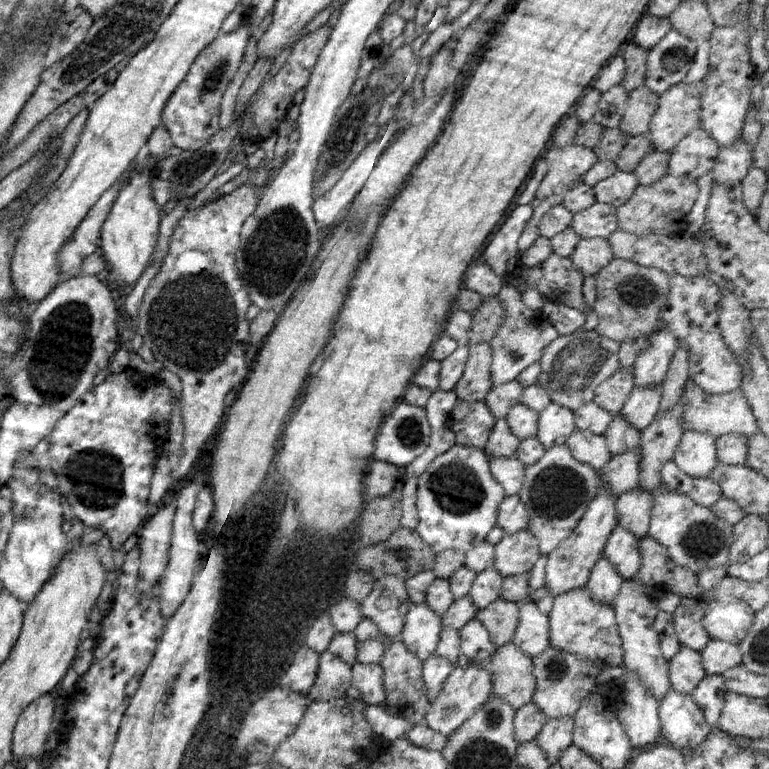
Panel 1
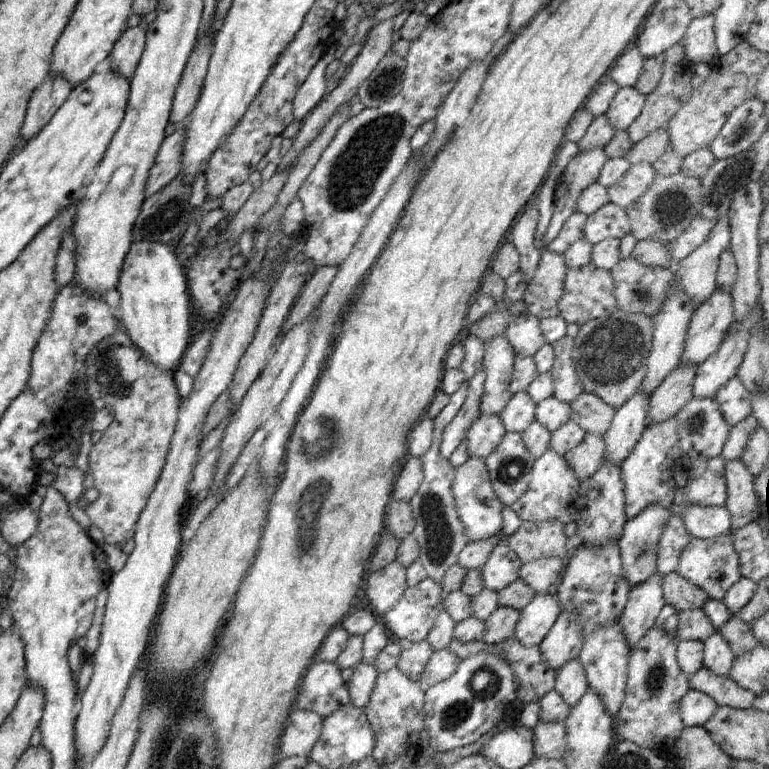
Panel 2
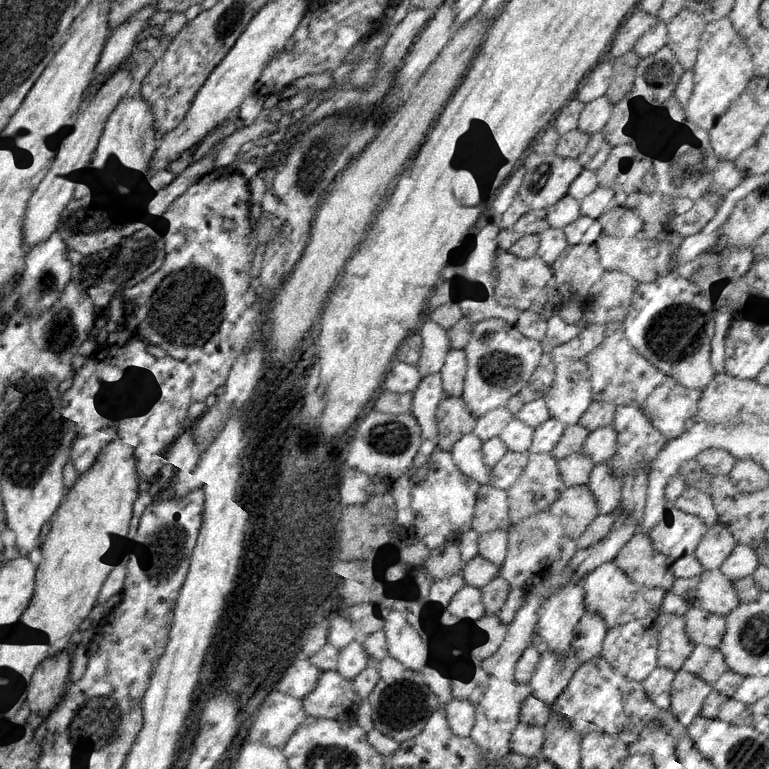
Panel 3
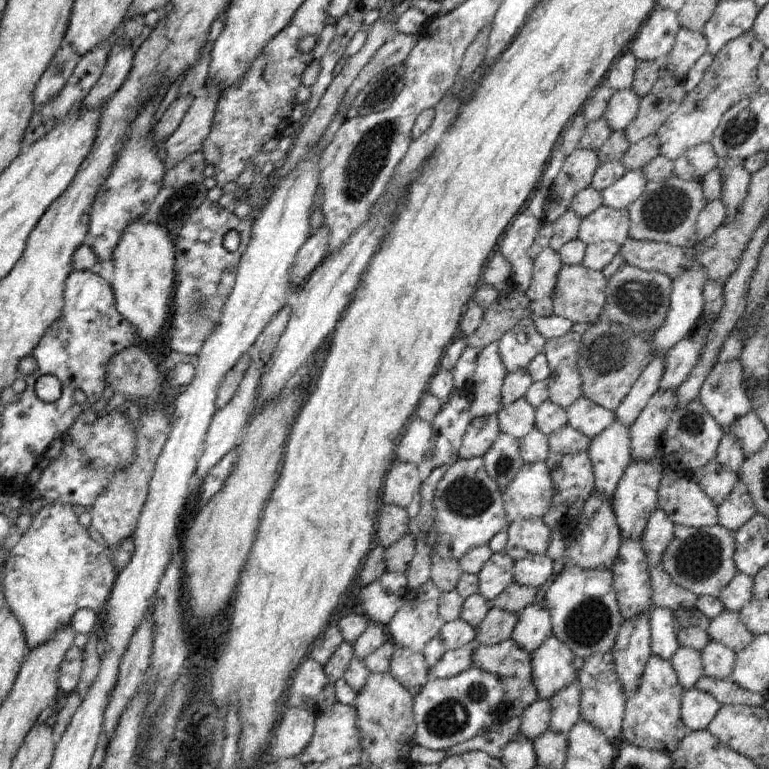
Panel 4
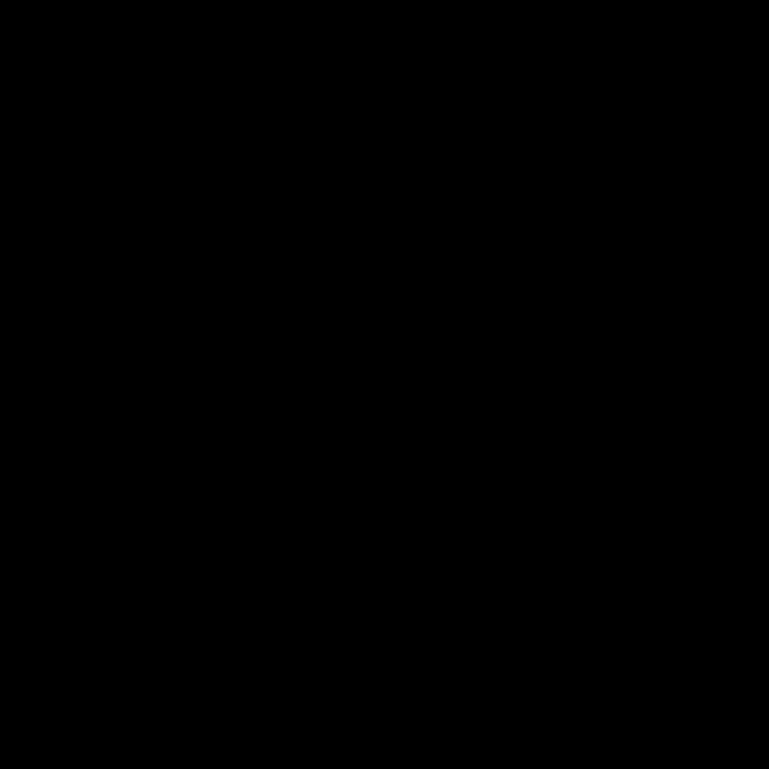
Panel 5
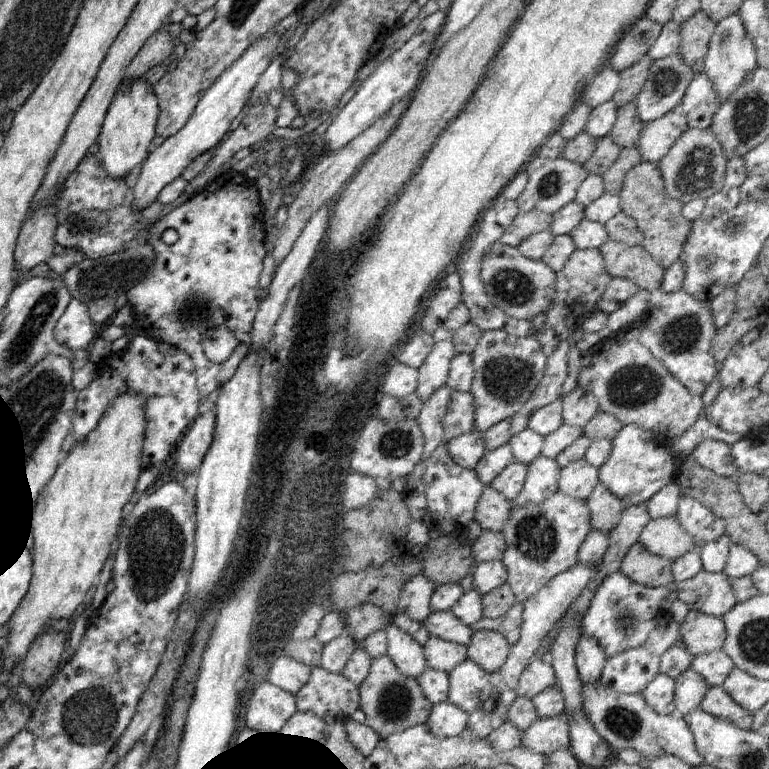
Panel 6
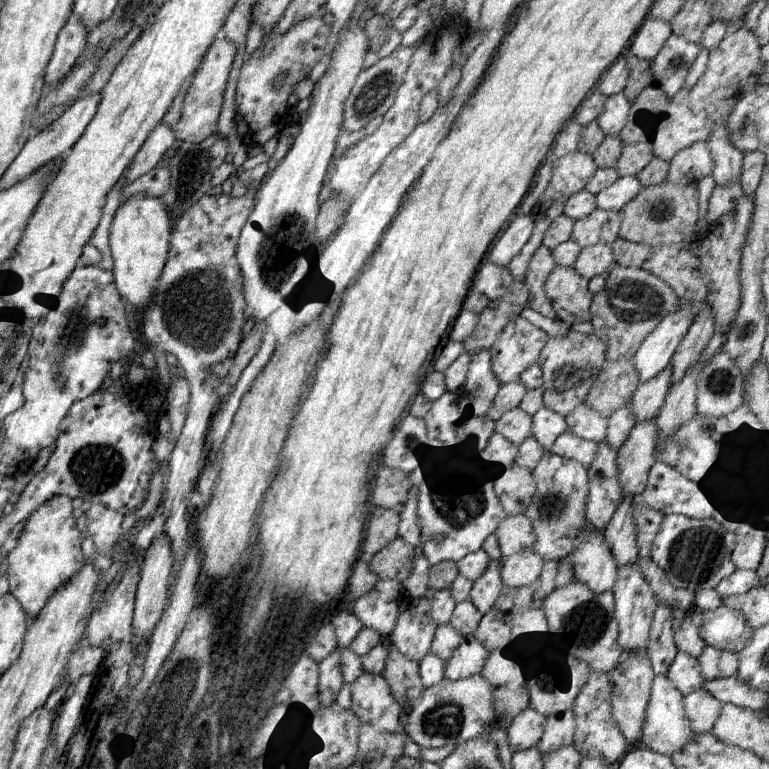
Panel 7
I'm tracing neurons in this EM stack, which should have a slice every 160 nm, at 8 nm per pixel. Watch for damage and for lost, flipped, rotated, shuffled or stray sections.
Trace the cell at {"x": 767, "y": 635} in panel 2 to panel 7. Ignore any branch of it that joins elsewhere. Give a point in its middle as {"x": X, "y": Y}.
{"x": 758, "y": 606}

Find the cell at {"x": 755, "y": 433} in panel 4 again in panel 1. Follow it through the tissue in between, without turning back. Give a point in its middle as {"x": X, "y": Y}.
{"x": 730, "y": 414}

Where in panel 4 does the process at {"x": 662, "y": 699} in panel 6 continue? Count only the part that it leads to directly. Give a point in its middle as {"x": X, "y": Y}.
{"x": 687, "y": 662}

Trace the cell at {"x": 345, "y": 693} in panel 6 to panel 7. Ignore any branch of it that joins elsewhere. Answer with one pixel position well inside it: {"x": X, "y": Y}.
{"x": 331, "y": 680}

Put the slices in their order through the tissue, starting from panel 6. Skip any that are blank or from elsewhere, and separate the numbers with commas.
6, 3, 1, 7, 4, 2

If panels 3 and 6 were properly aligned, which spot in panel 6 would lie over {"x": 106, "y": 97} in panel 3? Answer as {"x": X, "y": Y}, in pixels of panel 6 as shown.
{"x": 113, "y": 101}

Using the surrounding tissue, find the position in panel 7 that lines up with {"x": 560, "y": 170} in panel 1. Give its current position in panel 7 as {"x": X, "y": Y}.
{"x": 556, "y": 181}

